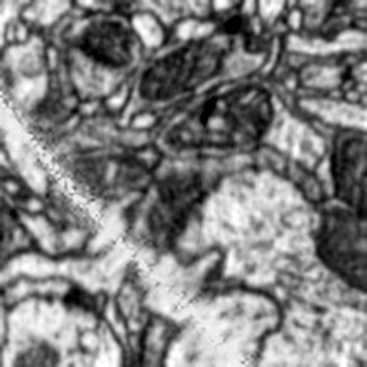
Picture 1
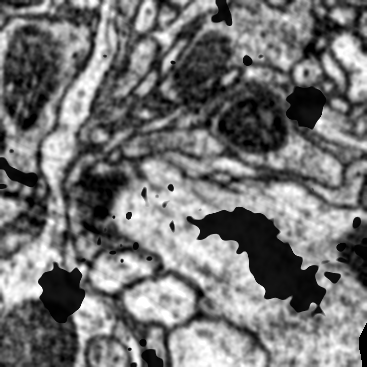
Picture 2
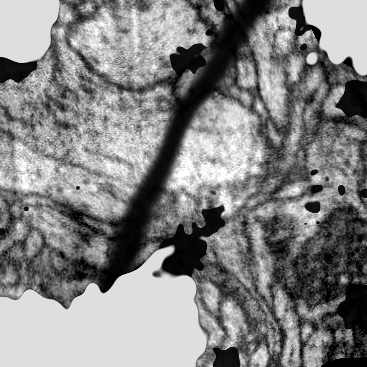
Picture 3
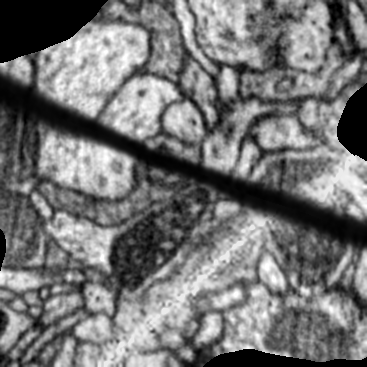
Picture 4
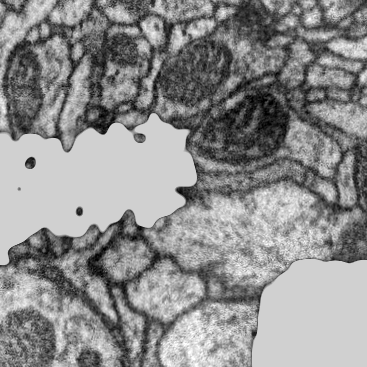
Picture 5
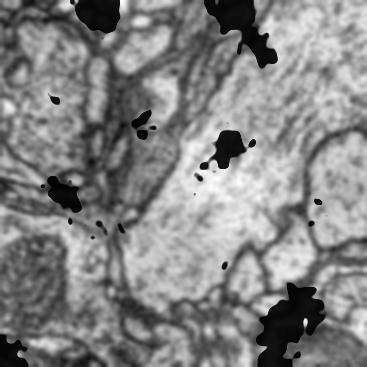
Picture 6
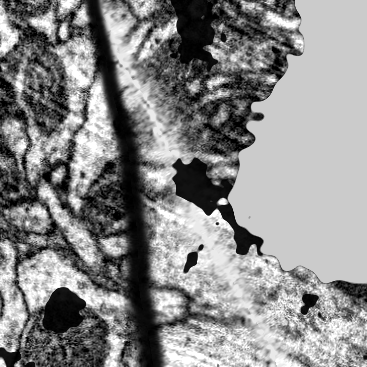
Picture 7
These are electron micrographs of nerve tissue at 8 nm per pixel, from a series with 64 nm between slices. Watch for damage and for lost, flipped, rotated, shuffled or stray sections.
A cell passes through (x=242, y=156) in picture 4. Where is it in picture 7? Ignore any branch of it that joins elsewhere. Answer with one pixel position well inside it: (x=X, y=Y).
(x=116, y=246)

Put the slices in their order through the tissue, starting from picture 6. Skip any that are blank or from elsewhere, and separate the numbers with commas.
6, 3, 2, 7, 5, 1, 4

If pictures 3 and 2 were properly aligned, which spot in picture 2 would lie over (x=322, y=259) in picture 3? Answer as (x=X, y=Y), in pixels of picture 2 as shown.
(x=63, y=61)

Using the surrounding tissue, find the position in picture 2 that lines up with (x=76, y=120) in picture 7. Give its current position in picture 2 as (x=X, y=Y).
(x=45, y=123)

